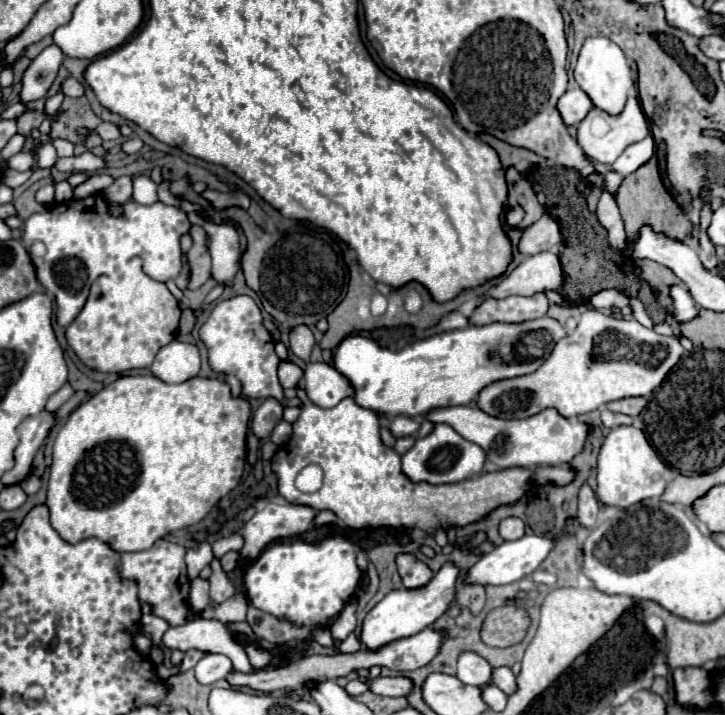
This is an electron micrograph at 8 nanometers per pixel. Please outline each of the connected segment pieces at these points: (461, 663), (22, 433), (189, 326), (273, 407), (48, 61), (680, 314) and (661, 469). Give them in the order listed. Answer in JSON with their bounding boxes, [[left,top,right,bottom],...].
[[457,651,491,687],[1,409,55,485],[179,309,195,335],[251,397,283,439],[21,45,63,103],[669,285,699,325],[597,427,665,509]]

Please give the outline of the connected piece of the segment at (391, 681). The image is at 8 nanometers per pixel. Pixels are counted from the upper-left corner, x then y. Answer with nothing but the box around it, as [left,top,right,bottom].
[369,677,413,697]

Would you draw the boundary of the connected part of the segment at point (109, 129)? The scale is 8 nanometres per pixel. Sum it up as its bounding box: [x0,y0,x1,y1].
[95,123,121,141]

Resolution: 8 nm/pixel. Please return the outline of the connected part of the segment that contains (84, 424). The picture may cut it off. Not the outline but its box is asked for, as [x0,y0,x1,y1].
[47,373,249,553]

